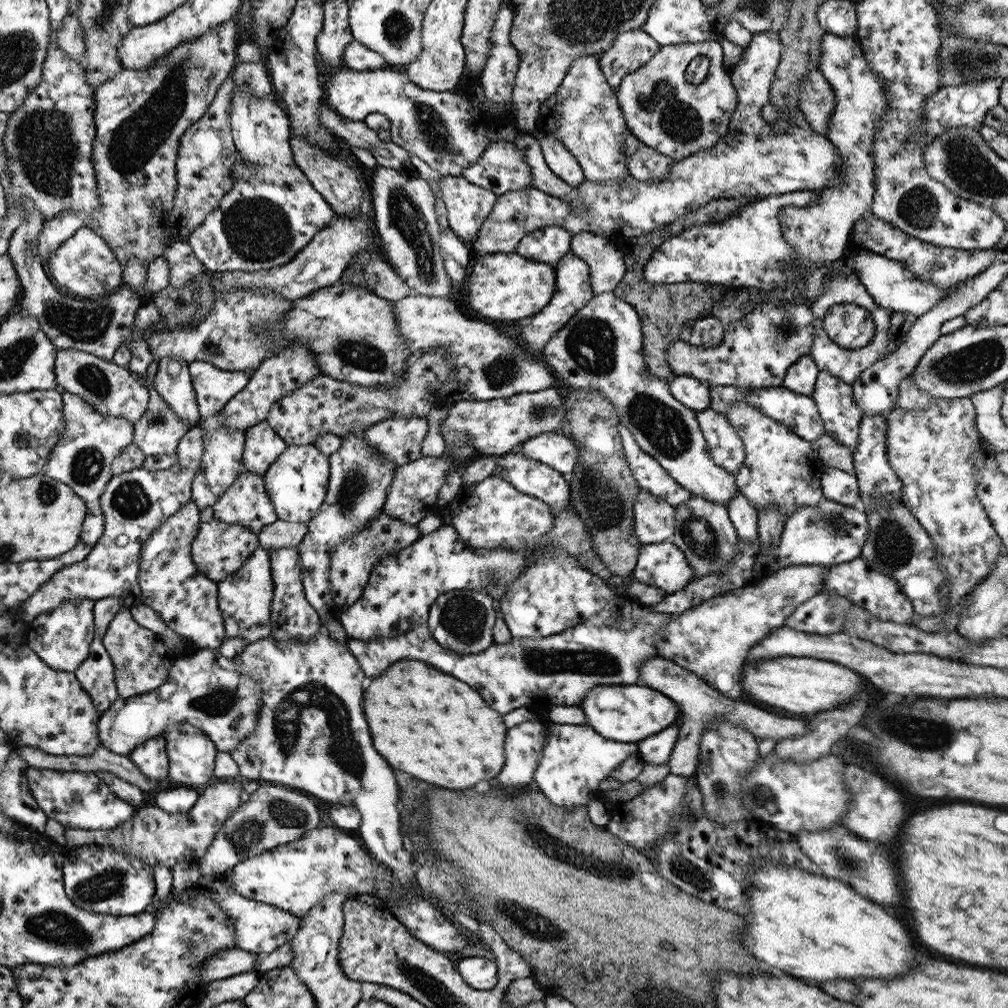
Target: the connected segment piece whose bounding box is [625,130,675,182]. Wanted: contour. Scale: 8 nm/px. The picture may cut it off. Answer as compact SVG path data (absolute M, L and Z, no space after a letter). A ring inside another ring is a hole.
M628 130L625 157L630 175L642 182L660 182L671 173L675 160L640 142Z

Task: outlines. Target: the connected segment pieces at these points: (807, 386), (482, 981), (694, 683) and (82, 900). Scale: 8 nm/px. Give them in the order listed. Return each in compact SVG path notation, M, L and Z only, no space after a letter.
M810 355L802 356L788 372L783 380L783 386L796 394L811 396L820 370Z
M480 956L462 958L457 971L468 986L480 991L494 989L499 980L497 962Z
M660 656L647 658L639 668L640 684L650 686L662 694L666 694L668 698L672 698L676 702L676 706L680 708L684 722L680 728L680 736L678 736L676 745L669 758L670 774L674 776L693 777L698 766L698 753L701 742L702 733L712 725L712 723L728 723L740 727L750 735L754 735L756 740L774 739L781 742L788 738L798 738L806 735L809 730L808 726L802 720L794 720L794 718L784 718L778 716L772 710L766 708L756 708L752 704L748 704L746 698L740 700L730 700L730 697L724 696L715 688L712 688L700 675L694 674L691 670L679 667L672 661L666 660Z
M82 845L69 848L63 867L65 891L78 908L112 916L137 915L154 896L153 867L145 861L108 845Z

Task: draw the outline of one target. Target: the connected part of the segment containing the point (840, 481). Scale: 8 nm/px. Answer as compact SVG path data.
M832 468L826 474L819 475L823 498L852 507L859 498L859 486L856 475L844 472L839 468Z

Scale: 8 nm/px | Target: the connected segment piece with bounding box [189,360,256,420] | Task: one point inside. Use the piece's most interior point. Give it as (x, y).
(214, 387)

